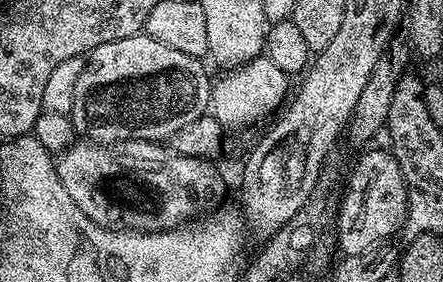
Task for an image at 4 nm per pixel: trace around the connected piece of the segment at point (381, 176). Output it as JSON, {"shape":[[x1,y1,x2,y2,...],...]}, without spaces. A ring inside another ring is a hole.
{"shape":[[375,148,360,152,363,154,351,169,343,202,339,205,339,245,346,255,361,255,373,243,394,238,407,218,407,192,401,167,397,167,397,159,386,148]]}

